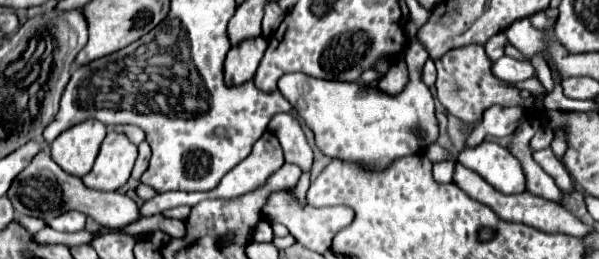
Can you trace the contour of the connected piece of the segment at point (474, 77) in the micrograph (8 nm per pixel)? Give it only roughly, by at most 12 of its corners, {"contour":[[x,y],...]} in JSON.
{"contour":[[484,46],[436,60],[438,100],[476,124],[490,104],[532,108],[490,72]]}

